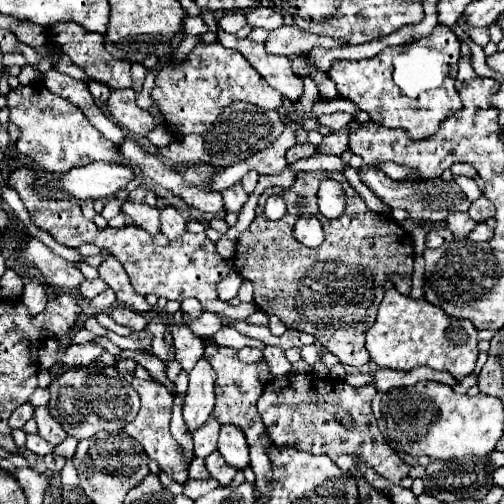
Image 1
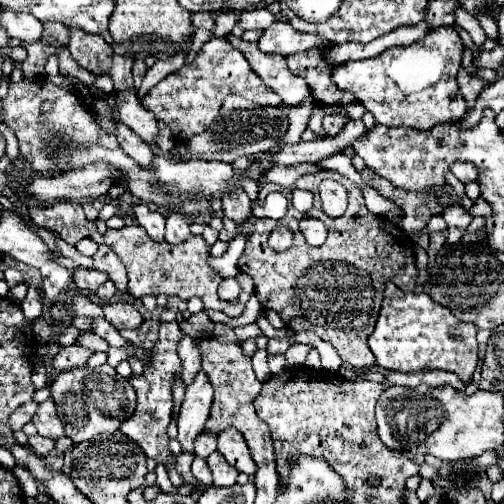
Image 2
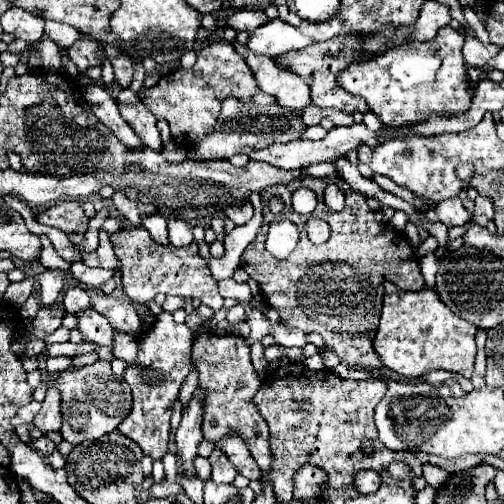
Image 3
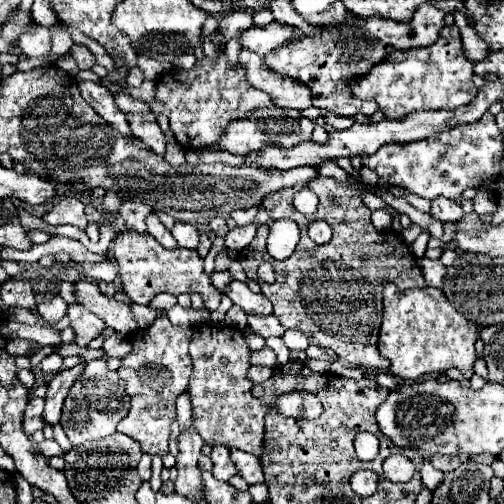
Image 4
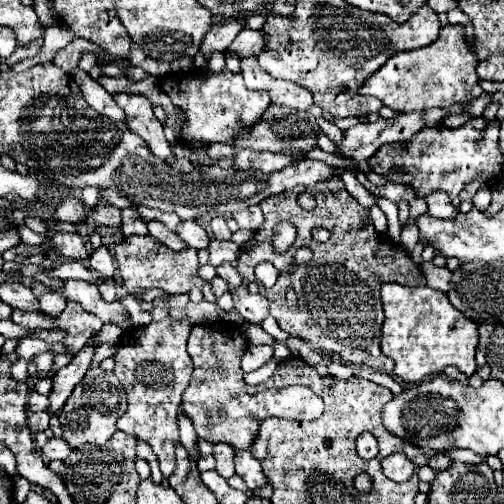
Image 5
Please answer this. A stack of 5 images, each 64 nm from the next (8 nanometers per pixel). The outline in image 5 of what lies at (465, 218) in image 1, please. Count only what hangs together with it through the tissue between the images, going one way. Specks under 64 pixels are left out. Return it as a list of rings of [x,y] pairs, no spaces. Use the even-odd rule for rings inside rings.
[[[432,192],[426,196],[428,202],[428,214],[434,218],[454,218],[458,214],[458,208],[454,208],[452,200],[444,192]]]

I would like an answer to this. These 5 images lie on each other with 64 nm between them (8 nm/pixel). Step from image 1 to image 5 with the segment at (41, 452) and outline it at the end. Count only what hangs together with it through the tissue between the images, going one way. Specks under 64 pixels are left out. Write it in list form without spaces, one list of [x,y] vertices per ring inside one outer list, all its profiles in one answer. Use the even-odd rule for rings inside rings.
[[[50,438],[44,446],[42,452],[50,458],[50,460],[66,460],[66,456],[72,452],[72,448],[62,440],[62,438]]]

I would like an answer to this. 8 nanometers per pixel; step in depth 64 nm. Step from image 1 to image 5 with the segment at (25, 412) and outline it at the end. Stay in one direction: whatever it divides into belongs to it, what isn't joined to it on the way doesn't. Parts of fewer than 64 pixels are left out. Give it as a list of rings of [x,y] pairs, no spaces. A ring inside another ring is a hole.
[[[30,392],[28,396],[28,410],[30,412],[42,412],[48,408],[48,398],[38,394],[38,392]]]

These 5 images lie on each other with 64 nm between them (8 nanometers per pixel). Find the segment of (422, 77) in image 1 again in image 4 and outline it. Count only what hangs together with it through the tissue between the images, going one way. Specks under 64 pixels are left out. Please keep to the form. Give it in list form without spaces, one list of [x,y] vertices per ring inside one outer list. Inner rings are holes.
[[[444,26],[432,46],[390,52],[360,80],[352,80],[352,94],[362,100],[376,100],[384,118],[402,120],[420,110],[456,110],[470,104],[478,92],[472,76],[474,64],[462,54],[458,26]]]

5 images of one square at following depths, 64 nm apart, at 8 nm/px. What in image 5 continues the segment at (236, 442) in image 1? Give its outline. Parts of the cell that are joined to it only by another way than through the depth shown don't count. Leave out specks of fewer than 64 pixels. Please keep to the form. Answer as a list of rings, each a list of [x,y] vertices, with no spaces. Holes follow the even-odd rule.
[[[236,450],[234,462],[236,462],[236,474],[248,484],[248,490],[256,490],[268,482],[262,472],[260,462],[250,452]]]

